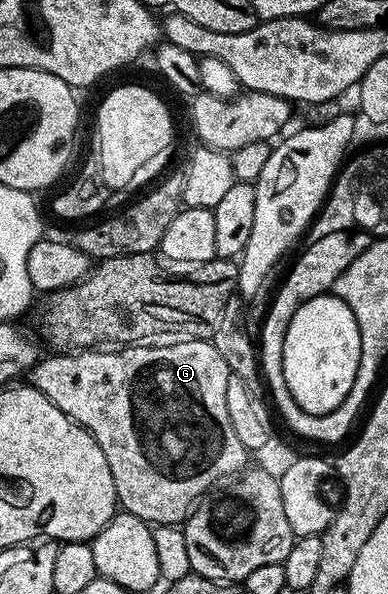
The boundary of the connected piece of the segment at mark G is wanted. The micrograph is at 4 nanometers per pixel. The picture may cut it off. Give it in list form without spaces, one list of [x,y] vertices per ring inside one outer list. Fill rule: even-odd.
[[[186,340],[174,343],[172,346],[158,344],[129,344],[127,347],[95,347],[81,349],[77,352],[61,352],[56,357],[41,356],[30,370],[31,388],[37,389],[54,407],[71,417],[76,424],[81,425],[102,447],[102,455],[106,455],[106,463],[110,463],[110,475],[114,479],[116,499],[119,508],[126,513],[132,513],[138,519],[147,521],[153,526],[180,525],[192,512],[194,506],[203,498],[209,489],[221,479],[231,479],[249,464],[250,450],[244,446],[242,439],[234,431],[234,423],[230,423],[230,411],[226,411],[226,383],[230,376],[226,367],[226,359],[218,355],[215,344],[211,340]]]

